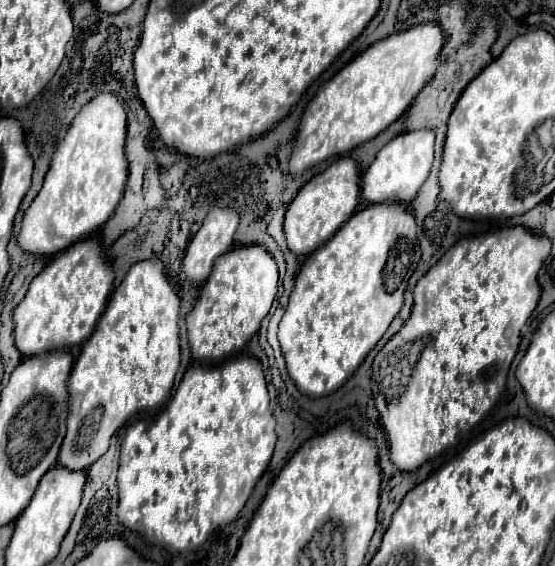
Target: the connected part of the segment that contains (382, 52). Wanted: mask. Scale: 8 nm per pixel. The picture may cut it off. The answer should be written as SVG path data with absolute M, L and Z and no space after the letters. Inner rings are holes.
M423 23L417 27L411 27L407 31L395 33L391 37L385 37L371 47L367 47L359 57L355 57L351 63L347 63L335 77L331 77L317 95L309 101L305 113L301 115L299 129L295 135L295 147L293 155L289 159L287 171L289 175L299 175L305 169L333 157L333 155L345 155L357 145L371 141L377 137L383 129L387 129L393 121L397 121L405 109L411 105L415 95L421 91L421 87L433 77L437 65L439 65L439 53L443 47L443 31L437 23Z

